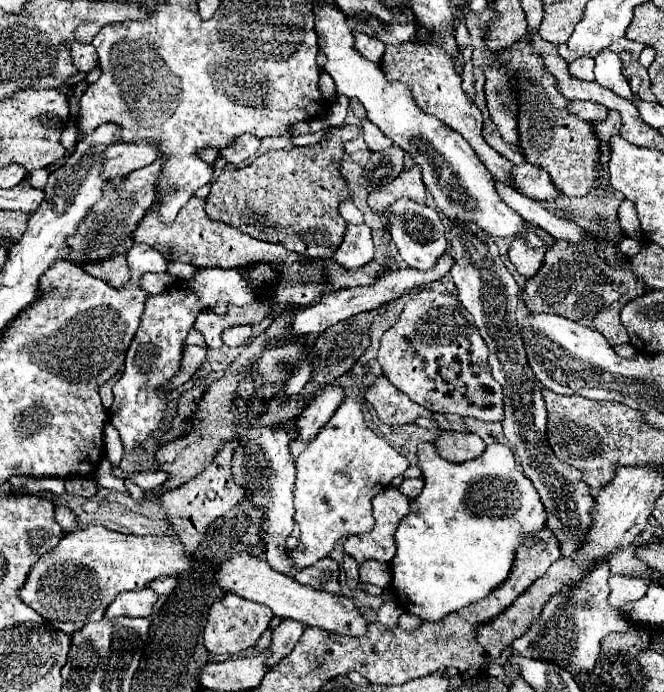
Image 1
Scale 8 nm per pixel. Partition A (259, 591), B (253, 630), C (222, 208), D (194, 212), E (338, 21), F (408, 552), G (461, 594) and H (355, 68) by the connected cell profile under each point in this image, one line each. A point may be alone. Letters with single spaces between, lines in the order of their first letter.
A
B
C
D
E H
F G

